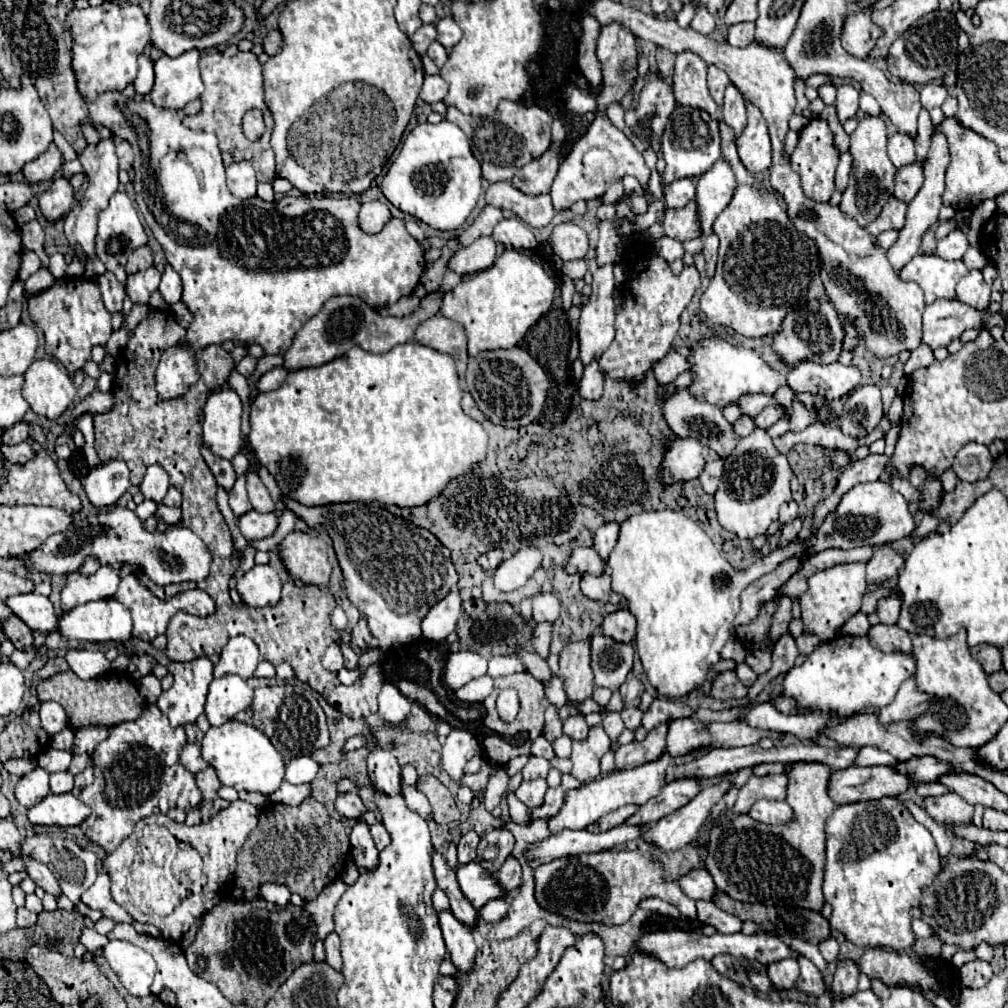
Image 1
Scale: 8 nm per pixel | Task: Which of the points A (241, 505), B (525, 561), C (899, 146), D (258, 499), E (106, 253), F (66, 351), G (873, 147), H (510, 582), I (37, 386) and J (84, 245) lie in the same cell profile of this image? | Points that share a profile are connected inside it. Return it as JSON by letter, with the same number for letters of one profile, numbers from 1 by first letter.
{"A":1,"B":2,"C":3,"D":4,"E":5,"F":6,"G":7,"H":2,"I":8,"J":9}

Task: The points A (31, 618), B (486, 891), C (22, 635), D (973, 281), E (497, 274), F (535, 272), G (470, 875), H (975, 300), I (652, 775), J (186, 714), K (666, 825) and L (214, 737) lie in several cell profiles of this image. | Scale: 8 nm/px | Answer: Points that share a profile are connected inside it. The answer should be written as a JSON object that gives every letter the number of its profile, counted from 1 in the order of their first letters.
{"A":1,"B":2,"C":3,"D":4,"E":5,"F":5,"G":2,"H":4,"I":6,"J":7,"K":8,"L":9}

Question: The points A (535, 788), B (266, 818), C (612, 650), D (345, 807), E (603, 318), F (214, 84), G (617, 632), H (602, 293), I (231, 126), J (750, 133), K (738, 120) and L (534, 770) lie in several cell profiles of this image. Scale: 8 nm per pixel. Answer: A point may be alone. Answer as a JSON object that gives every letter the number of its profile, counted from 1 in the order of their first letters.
{"A":1,"B":2,"C":3,"D":4,"E":5,"F":6,"G":7,"H":5,"I":6,"J":8,"K":9,"L":10}

